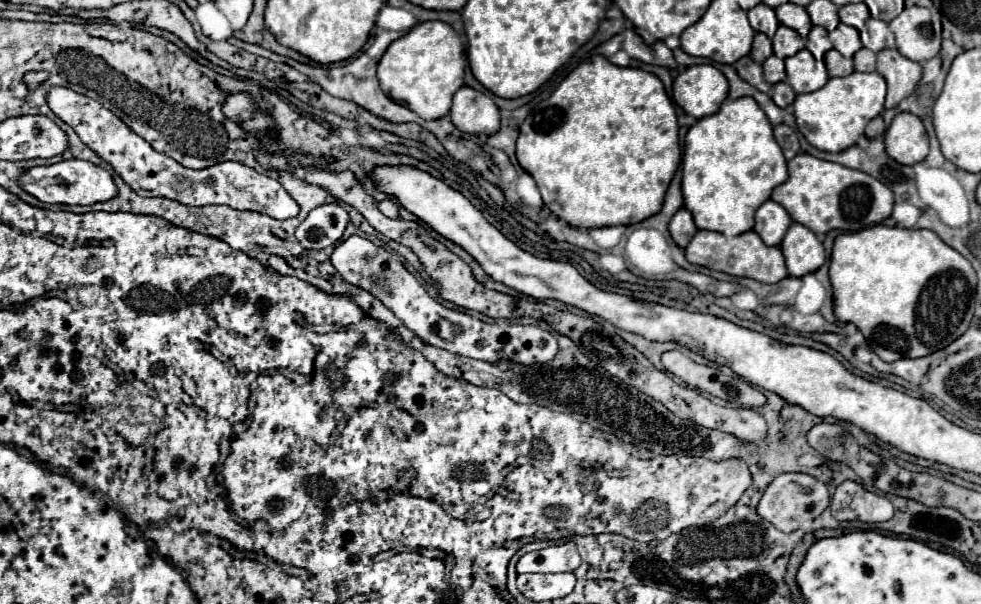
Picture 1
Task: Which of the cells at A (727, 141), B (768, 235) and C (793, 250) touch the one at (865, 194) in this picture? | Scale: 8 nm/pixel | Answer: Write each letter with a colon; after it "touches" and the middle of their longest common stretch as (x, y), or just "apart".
A: touches (781, 182)
B: touches (782, 206)
C: touches (807, 227)

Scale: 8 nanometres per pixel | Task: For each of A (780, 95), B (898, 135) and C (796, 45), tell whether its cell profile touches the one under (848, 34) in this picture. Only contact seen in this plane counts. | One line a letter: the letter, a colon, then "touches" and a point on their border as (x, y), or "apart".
A: apart
B: apart
C: apart

